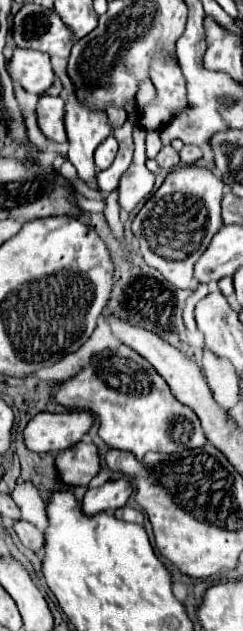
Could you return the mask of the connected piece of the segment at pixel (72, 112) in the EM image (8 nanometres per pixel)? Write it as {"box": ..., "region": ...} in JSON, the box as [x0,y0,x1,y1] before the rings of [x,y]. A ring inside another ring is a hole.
{"box":[59,72,111,180],"region":[[[67,72],[59,74],[63,88],[67,90],[67,100],[65,100],[65,130],[69,136],[69,162],[77,168],[77,174],[81,180],[91,180],[95,176],[95,164],[93,164],[93,152],[95,148],[111,134],[111,124],[107,122],[107,112],[105,110],[91,110],[91,106],[83,106],[75,98],[75,86],[71,86],[71,78]]]}

